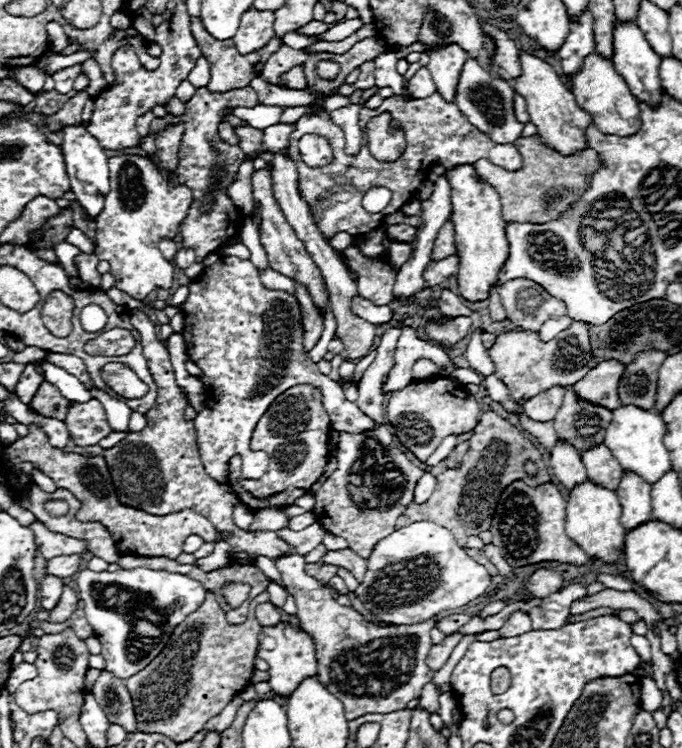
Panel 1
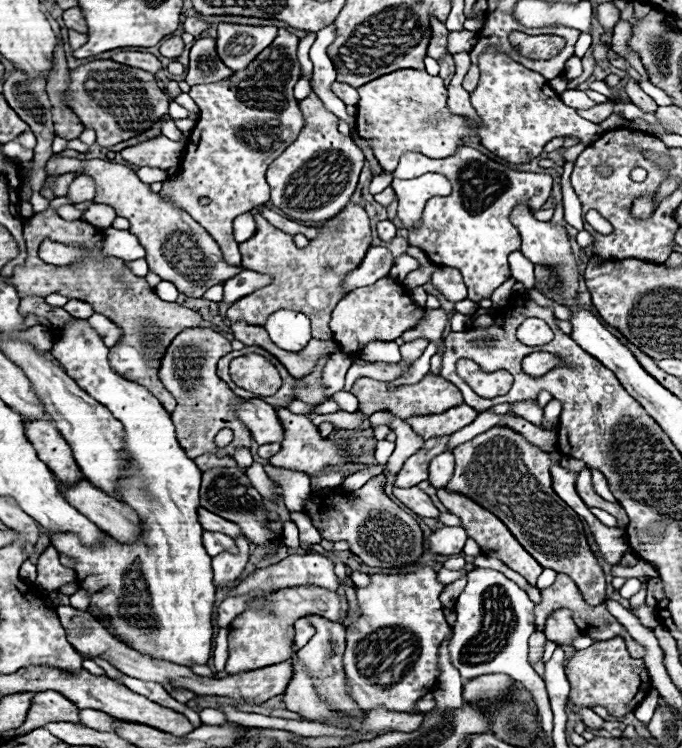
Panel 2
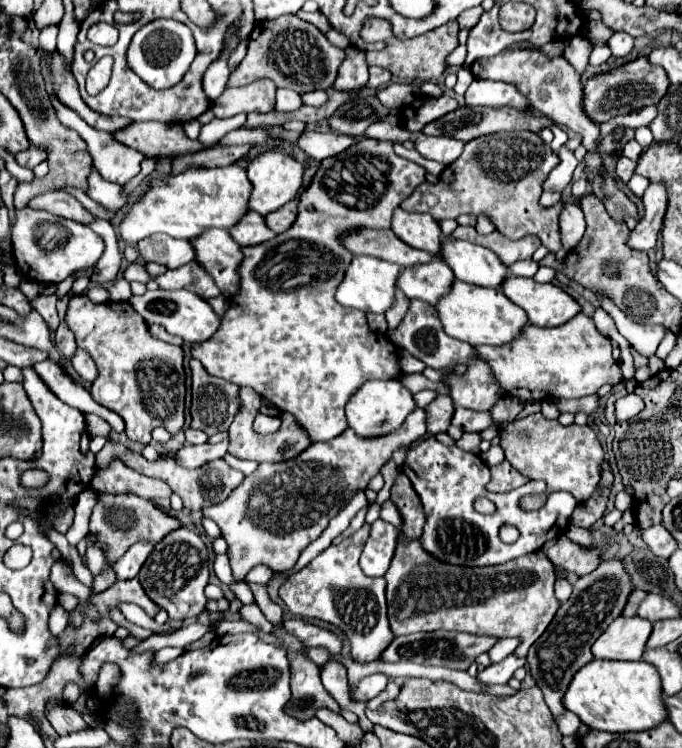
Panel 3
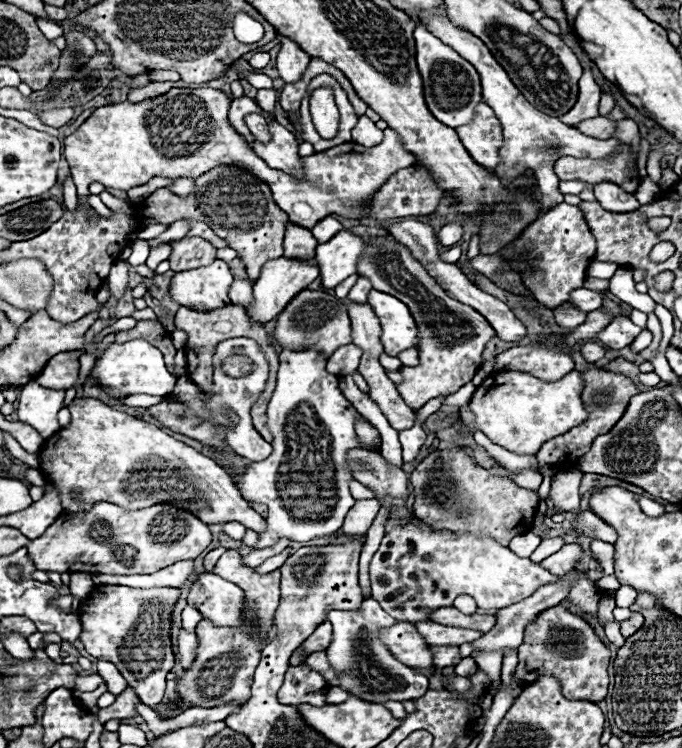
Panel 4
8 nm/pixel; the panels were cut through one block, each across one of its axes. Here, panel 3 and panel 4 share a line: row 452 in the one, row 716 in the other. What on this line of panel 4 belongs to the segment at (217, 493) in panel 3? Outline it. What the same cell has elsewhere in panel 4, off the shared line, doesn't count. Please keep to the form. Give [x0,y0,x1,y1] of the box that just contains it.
[98,686,140,724]

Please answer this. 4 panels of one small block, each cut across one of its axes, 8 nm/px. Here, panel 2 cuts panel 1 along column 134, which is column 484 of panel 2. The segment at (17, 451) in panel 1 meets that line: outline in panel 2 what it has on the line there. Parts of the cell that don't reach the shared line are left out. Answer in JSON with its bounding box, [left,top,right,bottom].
[438,488,544,586]

